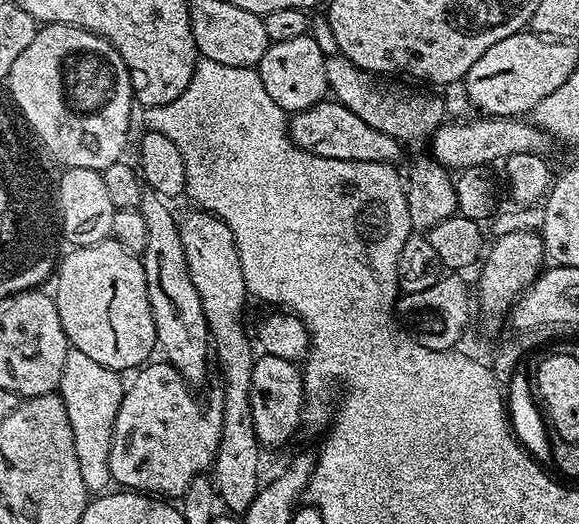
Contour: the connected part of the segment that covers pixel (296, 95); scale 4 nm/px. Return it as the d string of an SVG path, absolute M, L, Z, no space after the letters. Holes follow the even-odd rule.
M310 34L302 35L293 41L281 41L270 44L261 57L258 73L261 85L265 85L269 97L281 105L281 109L288 113L304 111L313 105L324 102L329 88L326 81L325 63L327 56L317 45L317 41ZM325 94L325 95L323 95Z

